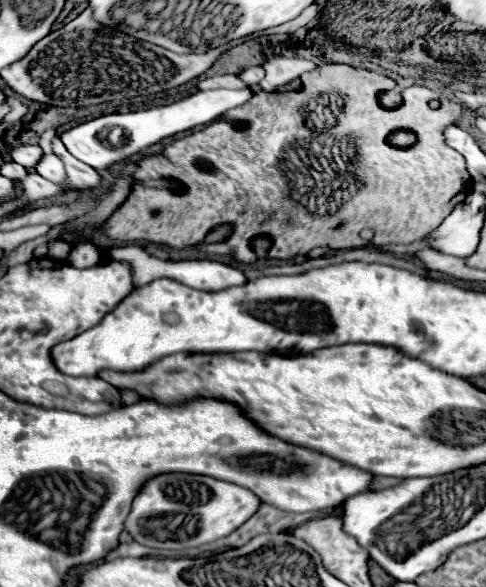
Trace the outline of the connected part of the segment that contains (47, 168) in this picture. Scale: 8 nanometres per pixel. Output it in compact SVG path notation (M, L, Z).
M48 153L40 159L40 163L36 165L36 173L54 185L62 185L67 178L62 161L54 153Z

